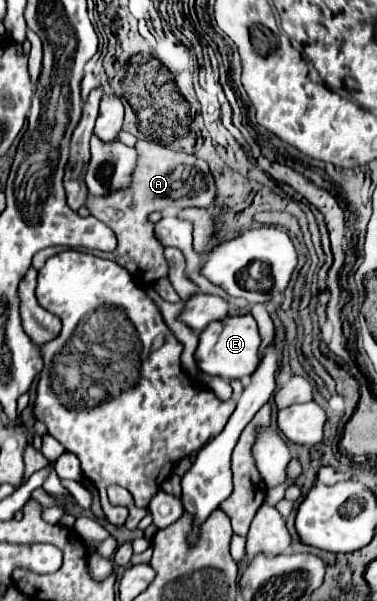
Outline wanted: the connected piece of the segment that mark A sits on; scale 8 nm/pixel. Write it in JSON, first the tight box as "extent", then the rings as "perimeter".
{"extent":[87,140,215,288],"perimeter":[[[137,140],[137,166],[133,174],[133,182],[127,190],[117,190],[115,194],[105,196],[87,196],[87,210],[101,222],[105,222],[117,236],[117,248],[113,252],[95,252],[97,256],[105,256],[115,260],[119,266],[129,270],[135,282],[143,288],[149,288],[155,280],[167,276],[167,262],[163,258],[163,246],[157,242],[154,224],[147,220],[149,212],[163,208],[209,208],[215,198],[215,182],[209,172],[207,162],[195,158],[193,154],[175,152],[151,140]]]}

